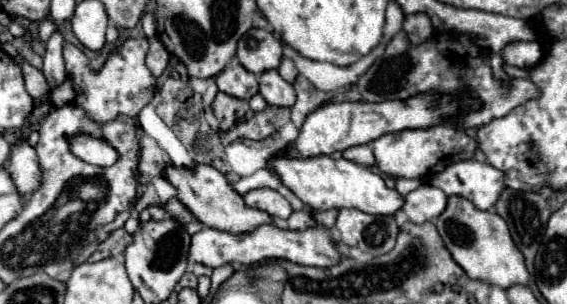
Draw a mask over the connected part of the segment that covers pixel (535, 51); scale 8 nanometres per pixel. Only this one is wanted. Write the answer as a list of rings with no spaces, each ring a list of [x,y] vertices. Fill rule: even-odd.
[[[519,41],[507,45],[507,49],[503,49],[501,55],[507,65],[529,69],[531,65],[537,65],[543,59],[543,47],[537,41]]]

